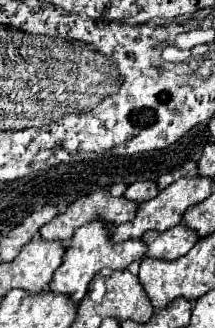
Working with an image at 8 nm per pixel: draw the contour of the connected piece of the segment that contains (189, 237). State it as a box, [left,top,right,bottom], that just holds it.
[142,223,198,261]

